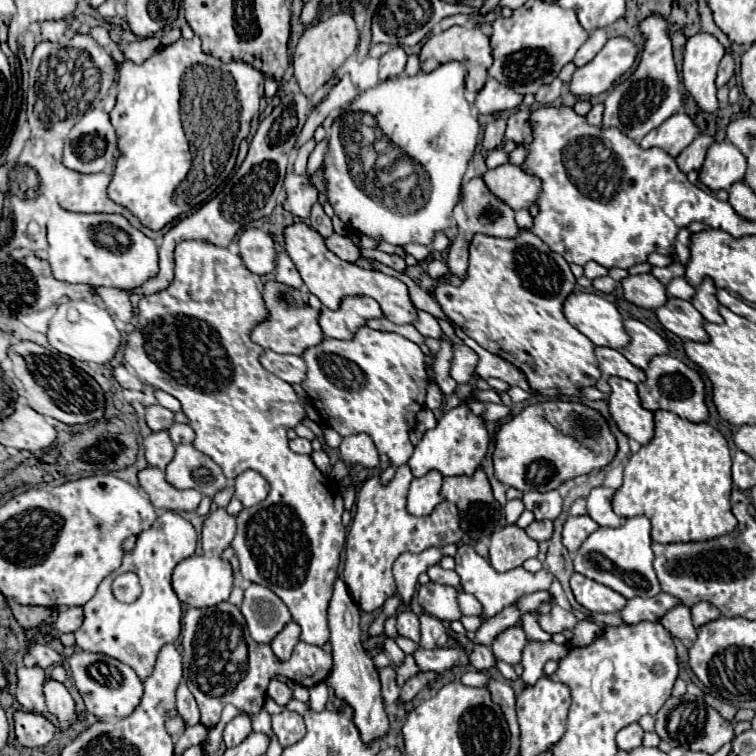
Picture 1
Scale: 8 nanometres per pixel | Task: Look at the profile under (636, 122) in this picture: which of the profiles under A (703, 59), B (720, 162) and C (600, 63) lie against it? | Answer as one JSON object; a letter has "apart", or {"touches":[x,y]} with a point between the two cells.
{"A":{"touches":[680,79]},"B":"apart","C":{"touches":[610,87]}}

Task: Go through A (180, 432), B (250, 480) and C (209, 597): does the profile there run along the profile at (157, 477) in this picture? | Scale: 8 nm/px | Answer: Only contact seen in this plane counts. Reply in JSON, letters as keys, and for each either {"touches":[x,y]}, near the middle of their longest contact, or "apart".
{"A":"apart","B":"apart","C":"apart"}

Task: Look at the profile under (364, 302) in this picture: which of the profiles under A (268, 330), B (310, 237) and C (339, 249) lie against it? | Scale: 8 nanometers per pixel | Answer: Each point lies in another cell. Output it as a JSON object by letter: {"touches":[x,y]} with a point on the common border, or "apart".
{"A":{"touches":[319,324]},"B":{"touches":[357,294]},"C":"apart"}

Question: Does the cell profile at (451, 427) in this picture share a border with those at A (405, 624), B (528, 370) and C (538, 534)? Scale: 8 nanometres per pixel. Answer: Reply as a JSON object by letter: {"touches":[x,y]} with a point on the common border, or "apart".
{"A":"apart","B":"apart","C":"apart"}

